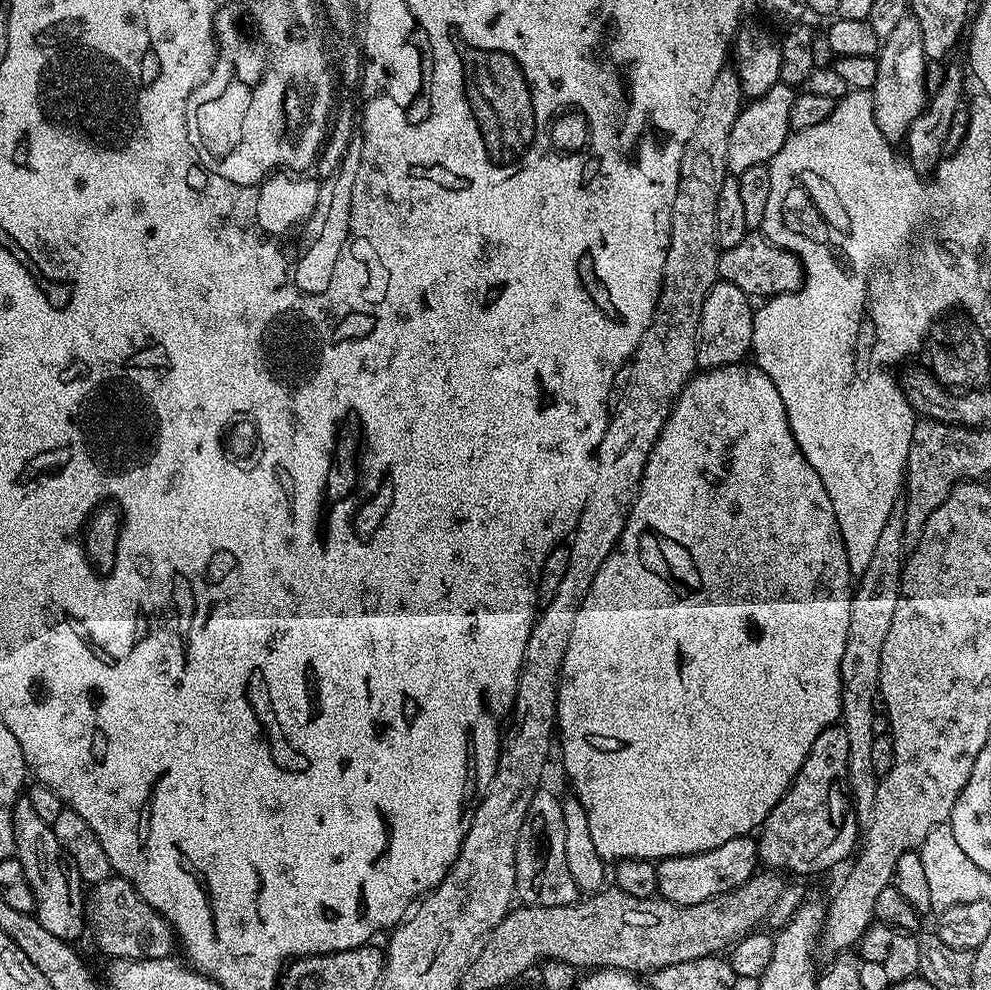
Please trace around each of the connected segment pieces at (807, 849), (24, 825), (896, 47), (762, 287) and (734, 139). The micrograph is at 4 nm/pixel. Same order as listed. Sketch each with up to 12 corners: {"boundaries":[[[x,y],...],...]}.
{"boundaries":[[[830,725],[759,829],[765,869],[812,876],[857,851],[850,738]],[[27,798],[12,815],[15,859],[54,938],[85,935],[86,888]],[[922,30],[884,39],[870,90],[884,137],[903,141],[930,99]],[[749,234],[723,249],[716,274],[750,298],[797,292],[804,265]],[[791,84],[770,86],[741,107],[729,173],[767,164],[790,135]]]}

